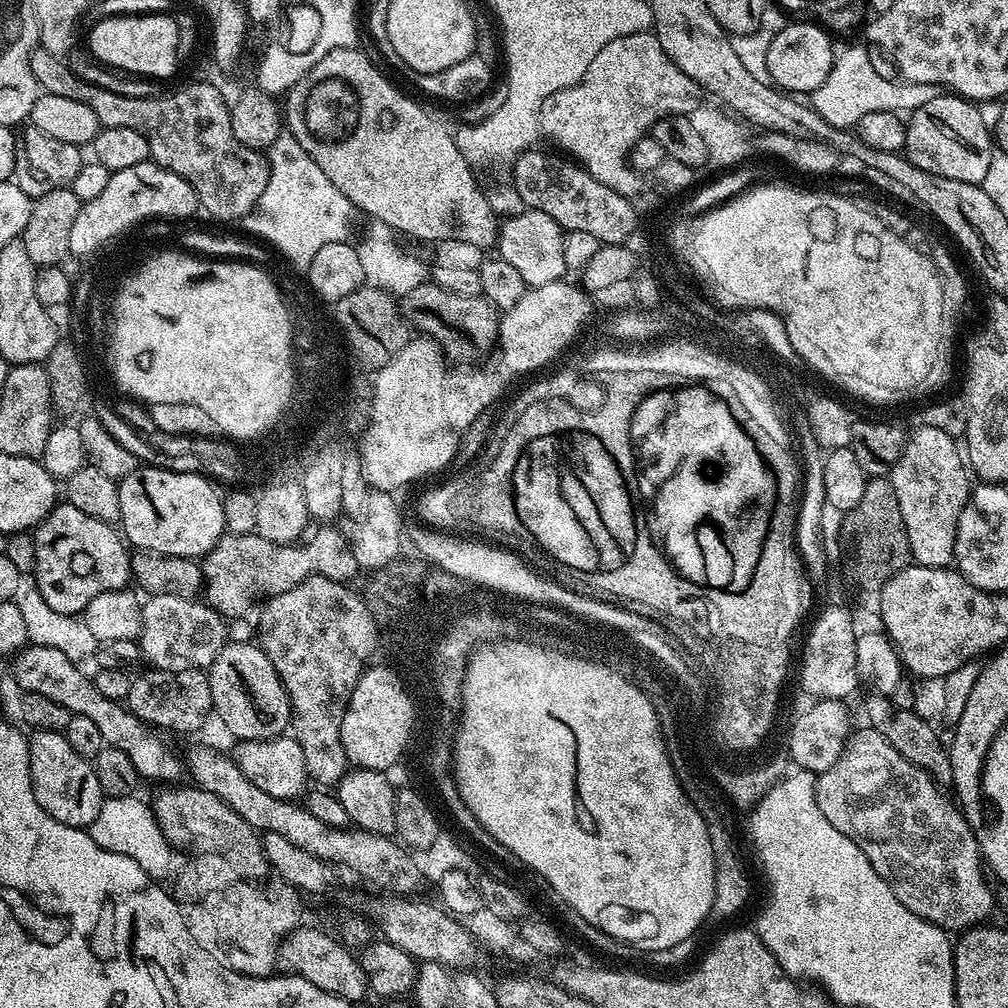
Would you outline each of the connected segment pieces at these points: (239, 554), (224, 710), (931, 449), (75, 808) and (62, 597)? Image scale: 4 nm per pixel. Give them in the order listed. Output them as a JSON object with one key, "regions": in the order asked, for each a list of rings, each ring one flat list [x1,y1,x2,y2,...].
{"regions":[[[324,526,320,529,321,532,313,540,305,539,295,544,275,544,257,536,255,532,246,536,221,536,215,548,202,560,206,598,211,607,221,616,231,618,250,611,252,604,259,605,273,596,286,594,286,590,294,590,311,576,325,576,331,579,335,573,352,582,352,573,356,565,349,555,348,546,340,540,344,532,334,526]],[[225,643,212,667,207,669,210,698,215,719,224,723,230,735,242,740,274,740,289,731,292,722,292,703,274,670,274,662,259,643]],[[939,425,935,429,924,429,922,432,919,432,915,438,916,440,913,441,911,445,909,445,908,451,905,451,902,454,902,458,899,459,898,463,892,466,890,470,890,479,898,497,899,509,902,512,902,520,906,525,907,541,910,542,912,560,915,563,926,566,927,568,949,567,955,561,957,522,960,520,961,512,971,497,972,486,971,483,968,484,968,476,970,477,970,474,967,470,961,447,959,450,955,440,945,431,945,427]],[[33,731,28,742,28,757,32,789,38,806,42,806,50,818,66,826,87,829,94,818,98,818,98,810,106,799,93,761,78,754,63,731]],[[67,502,57,503,52,513,35,529,34,539,36,544,34,575,37,590,41,592,42,598,51,609,63,615,76,616,83,613,84,608,90,606,94,598,98,598,98,594,123,592,133,579,132,557,125,537,113,525,98,518,90,518,90,514,82,514,78,506]]]}

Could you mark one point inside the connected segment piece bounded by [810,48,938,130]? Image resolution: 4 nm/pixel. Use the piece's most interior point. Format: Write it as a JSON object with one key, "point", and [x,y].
{"point":[854,87]}

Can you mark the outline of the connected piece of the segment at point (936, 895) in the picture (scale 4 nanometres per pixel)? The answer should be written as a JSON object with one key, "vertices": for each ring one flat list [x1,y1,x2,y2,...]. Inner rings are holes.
{"vertices":[[867,726,861,728,861,732,853,731,849,735,838,762,816,776,818,810,822,810,834,830,846,834,866,854,870,866,894,890,906,910,952,934,985,923,994,912,994,892,984,881,980,843,963,811,940,793,941,787,921,768,906,762,882,734]]}

